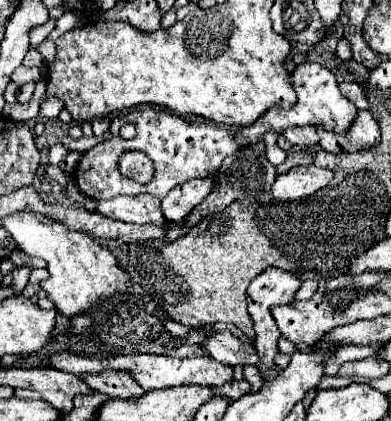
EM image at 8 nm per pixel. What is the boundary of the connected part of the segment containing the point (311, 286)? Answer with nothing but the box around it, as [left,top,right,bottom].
[295,280,318,300]

